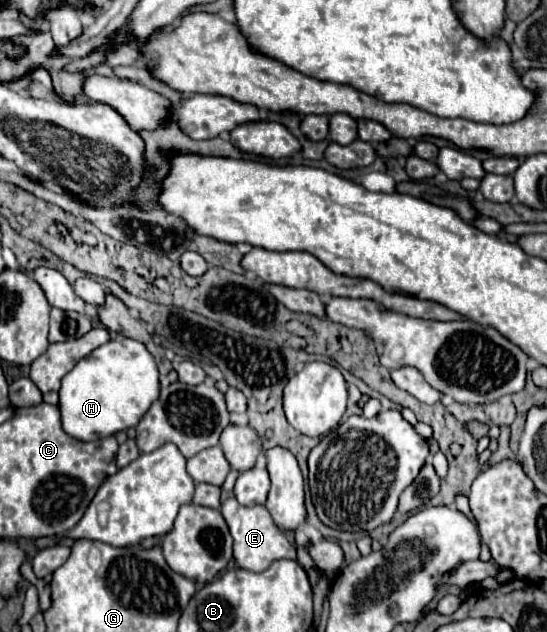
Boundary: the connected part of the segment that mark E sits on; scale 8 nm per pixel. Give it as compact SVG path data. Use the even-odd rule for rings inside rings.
M230 497L222 503L220 511L234 537L234 559L242 569L264 571L276 559L296 559L296 549L290 545L290 541L284 537L284 533L274 525L274 521L264 505L244 507L234 497Z

